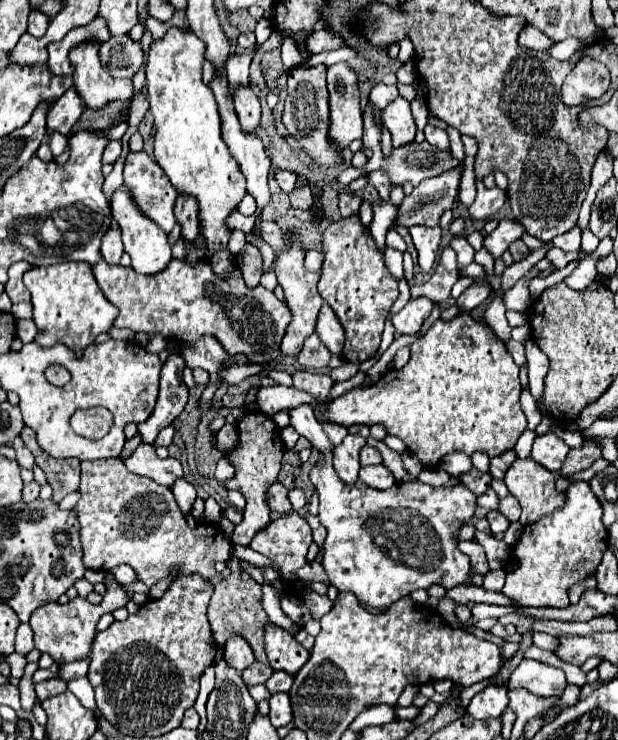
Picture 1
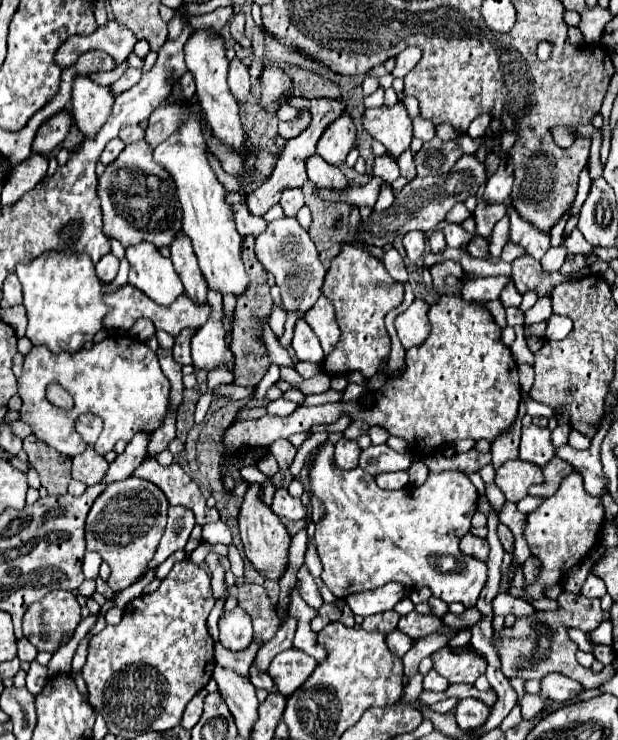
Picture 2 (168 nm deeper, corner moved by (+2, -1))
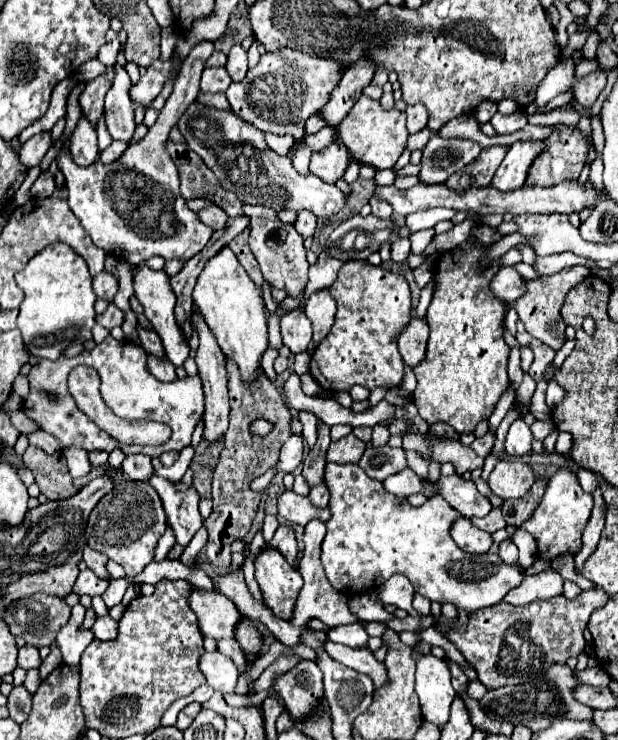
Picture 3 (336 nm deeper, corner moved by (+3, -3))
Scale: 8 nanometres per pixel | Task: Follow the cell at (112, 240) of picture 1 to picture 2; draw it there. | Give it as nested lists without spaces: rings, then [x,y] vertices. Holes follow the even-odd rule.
[[[112,254],[102,256],[102,260],[96,264],[96,274],[98,274],[100,282],[104,282],[104,284],[112,282],[116,278],[116,274],[118,274],[118,264],[120,262],[118,262],[116,256],[112,256]]]

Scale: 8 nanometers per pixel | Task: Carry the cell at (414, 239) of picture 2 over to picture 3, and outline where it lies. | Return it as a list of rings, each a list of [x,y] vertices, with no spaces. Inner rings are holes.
[[[397,238],[393,244],[391,244],[391,260],[393,262],[403,262],[407,260],[411,254],[411,242],[409,238]]]

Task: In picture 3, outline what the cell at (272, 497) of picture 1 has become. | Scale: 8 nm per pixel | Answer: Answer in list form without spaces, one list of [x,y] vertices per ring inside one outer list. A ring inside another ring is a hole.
[[[287,490],[279,496],[277,500],[277,508],[279,508],[279,516],[287,522],[293,522],[293,524],[299,524],[299,526],[305,526],[309,520],[313,518],[321,518],[323,522],[329,520],[329,510],[319,510],[319,508],[313,508],[309,504],[309,498],[305,496],[297,496],[295,492]]]

